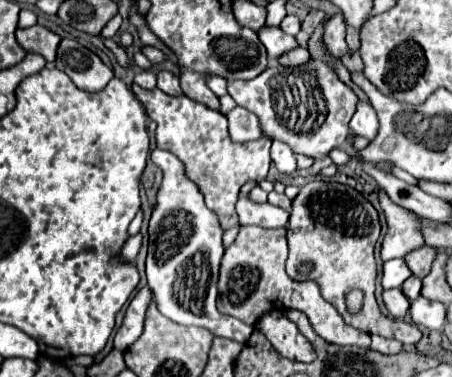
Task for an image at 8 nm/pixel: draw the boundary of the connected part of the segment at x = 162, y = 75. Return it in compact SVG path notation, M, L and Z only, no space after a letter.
M158 71L158 87L168 95L180 95L182 93L180 79L168 71Z

